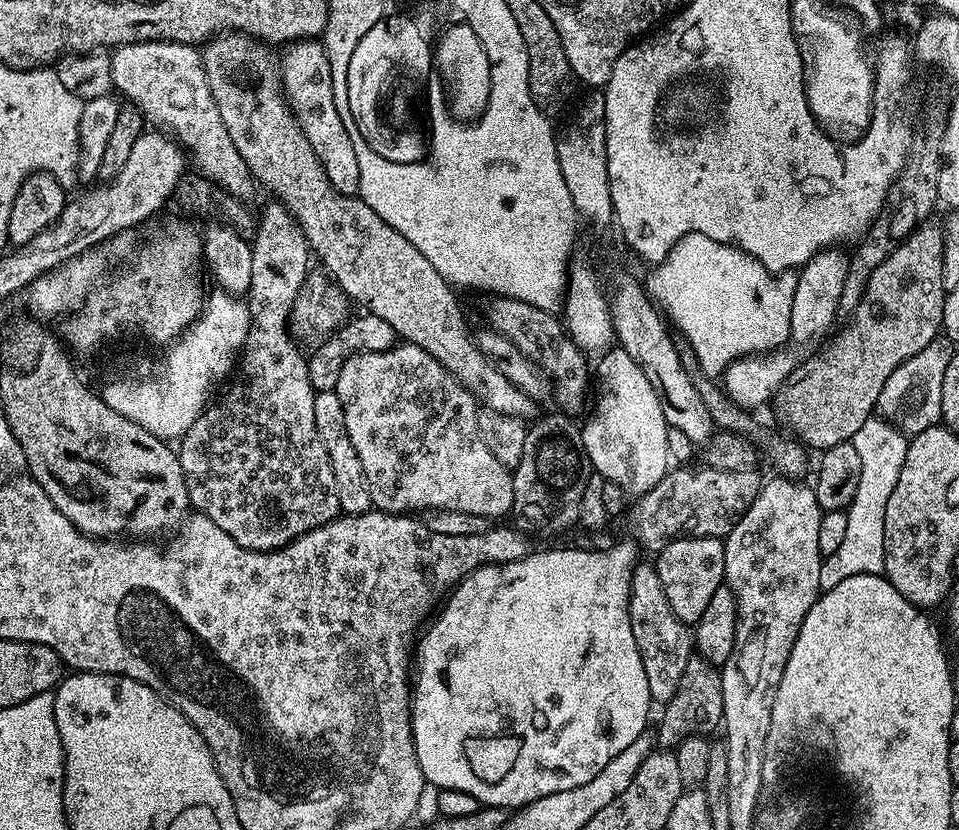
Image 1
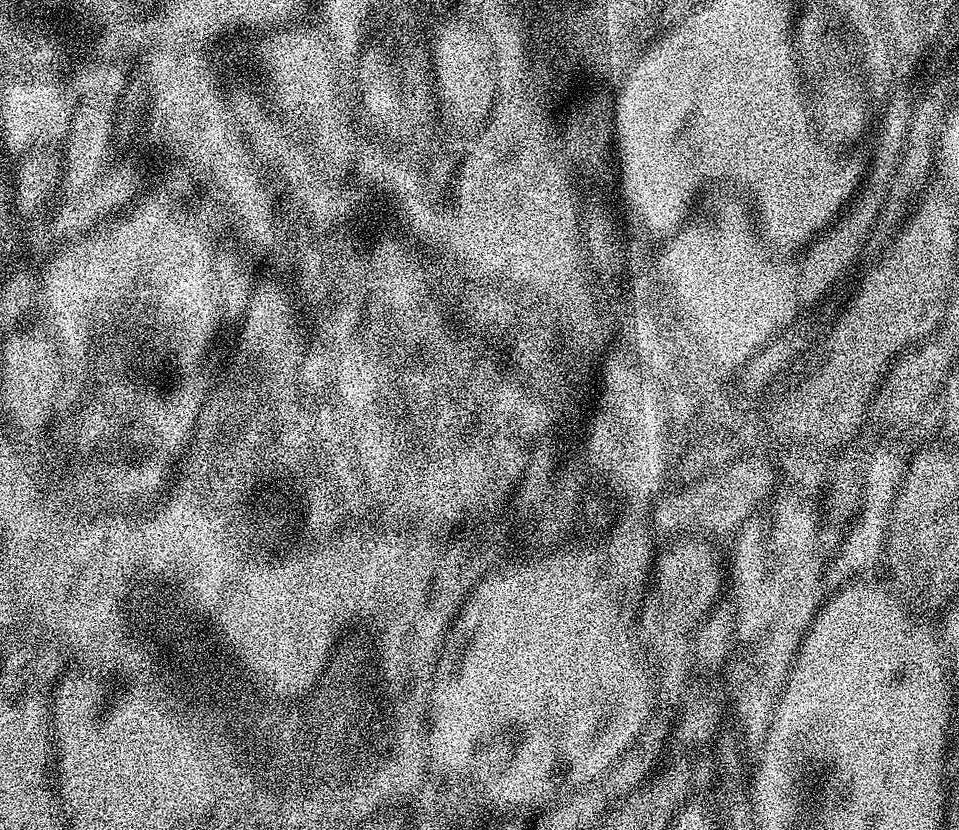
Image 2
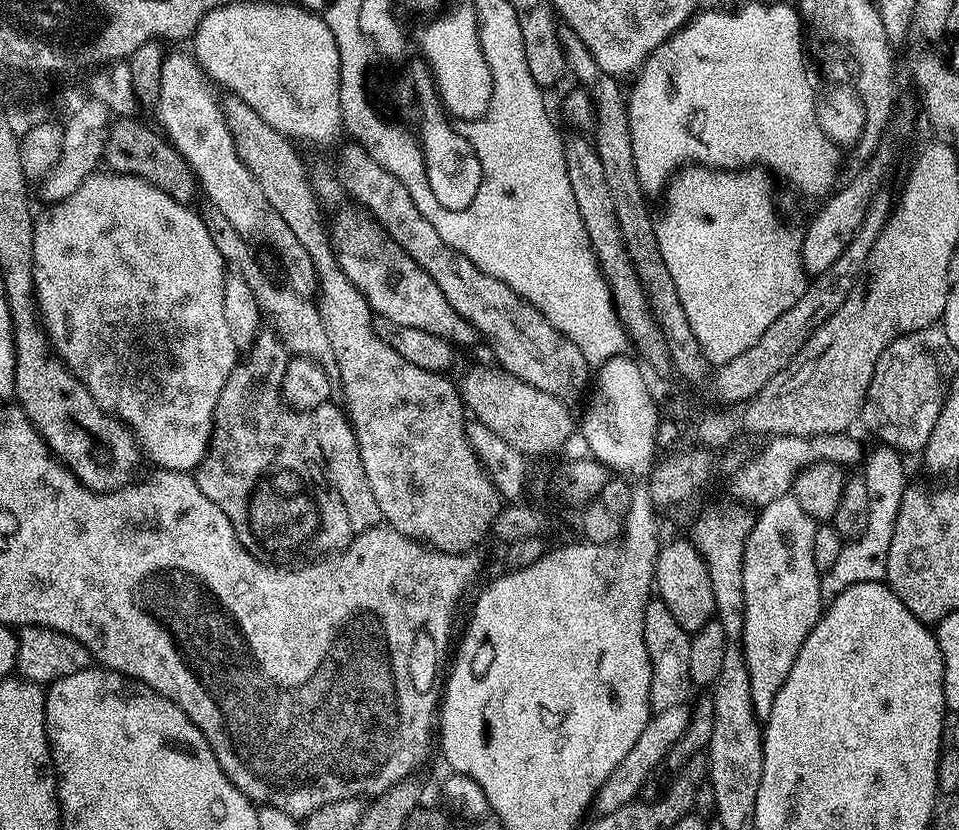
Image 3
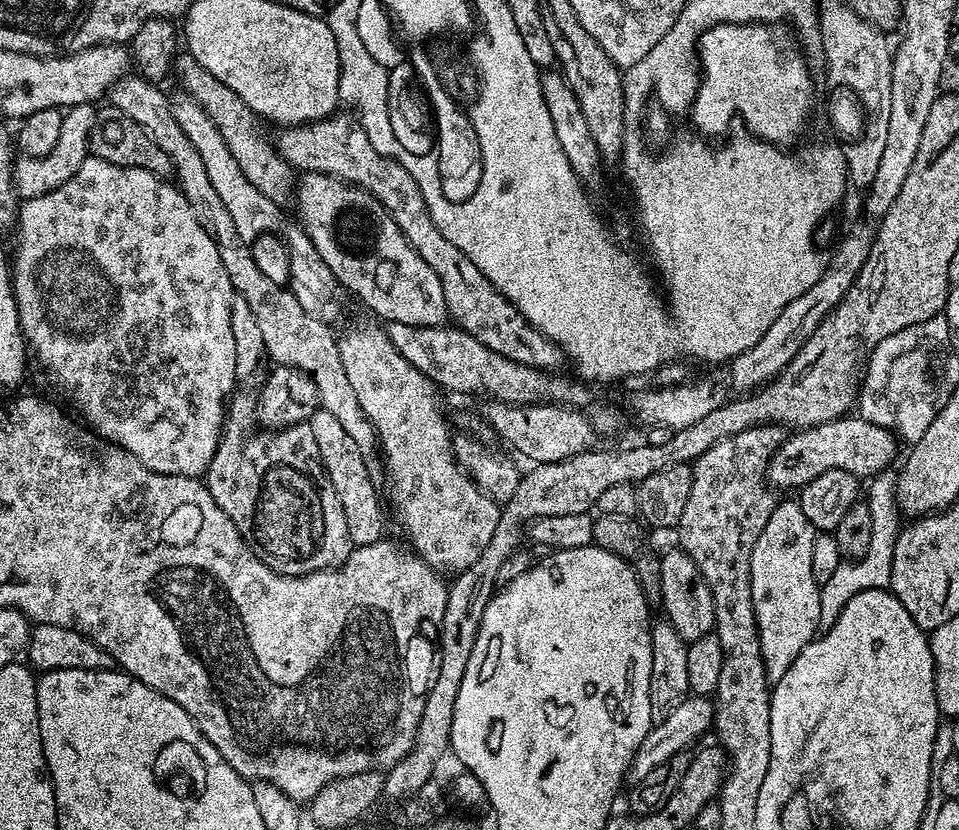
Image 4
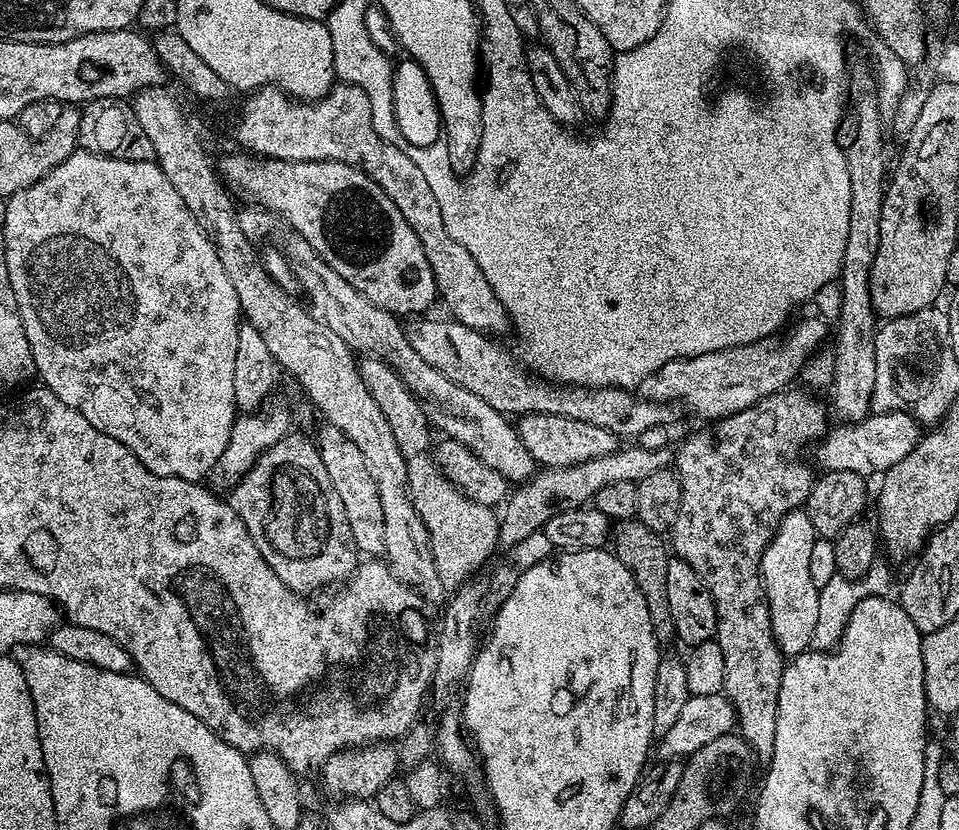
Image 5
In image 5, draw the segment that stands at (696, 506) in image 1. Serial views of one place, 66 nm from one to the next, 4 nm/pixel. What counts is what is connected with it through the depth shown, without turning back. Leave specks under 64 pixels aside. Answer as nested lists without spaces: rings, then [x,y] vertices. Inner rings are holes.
[[[908,412],[869,414],[865,420],[844,422],[824,433],[815,445],[816,460],[824,472],[850,470],[854,474],[871,478],[890,470],[894,462],[902,462],[920,441],[922,424]]]

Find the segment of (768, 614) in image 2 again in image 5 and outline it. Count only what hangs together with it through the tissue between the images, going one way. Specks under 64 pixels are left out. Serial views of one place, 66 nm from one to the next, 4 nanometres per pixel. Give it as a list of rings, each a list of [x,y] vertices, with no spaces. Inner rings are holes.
[[[797,510],[782,518],[762,554],[760,583],[764,586],[764,598],[768,601],[770,626],[781,652],[788,658],[809,651],[814,626],[817,625],[820,589],[810,579],[810,553],[817,539],[814,522],[810,522],[807,511]]]

